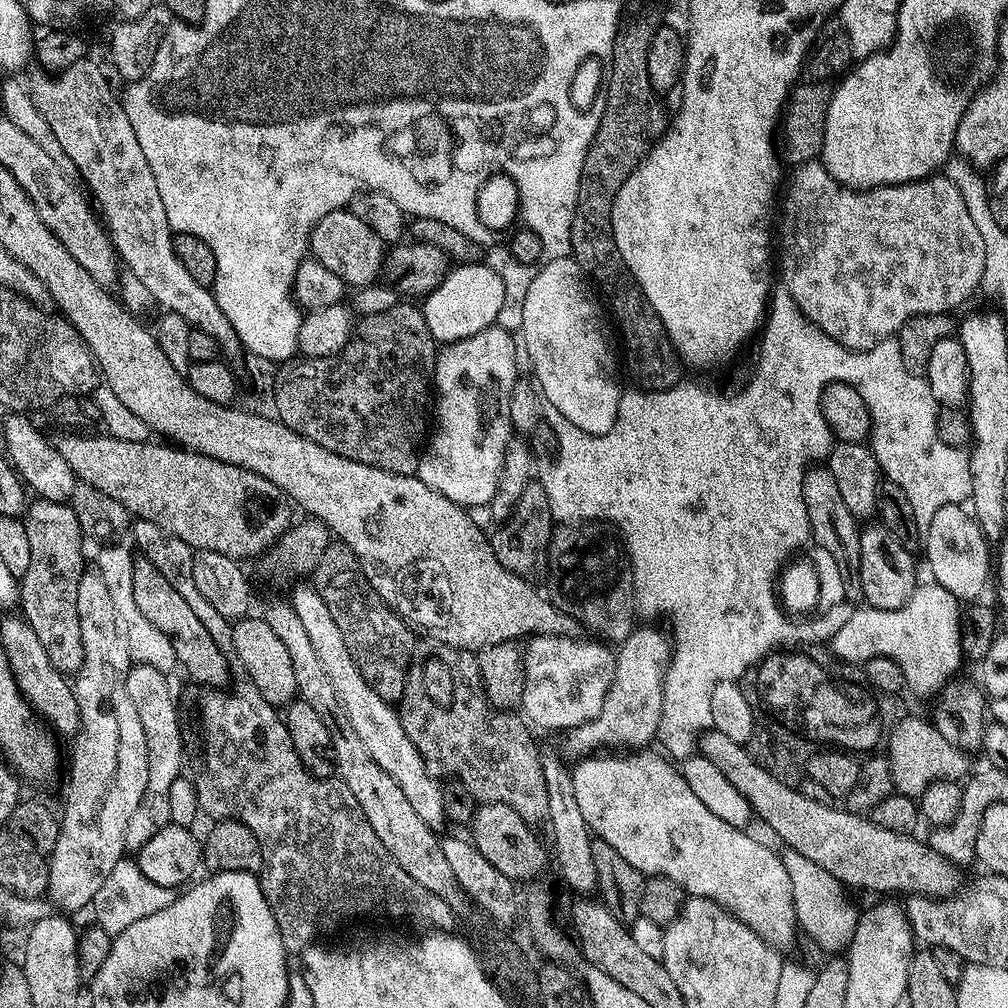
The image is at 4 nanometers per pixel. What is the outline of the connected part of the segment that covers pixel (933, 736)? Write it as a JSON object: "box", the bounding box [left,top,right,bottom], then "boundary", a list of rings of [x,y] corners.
{"box":[886,716,969,798],"boundary":[[[908,716],[900,720],[892,728],[892,733],[887,733],[888,749],[886,755],[892,768],[893,786],[899,795],[918,798],[935,780],[959,781],[967,777],[969,753],[962,751],[958,746],[946,742],[942,734],[938,734],[936,725],[927,719],[919,720],[916,716]]]}

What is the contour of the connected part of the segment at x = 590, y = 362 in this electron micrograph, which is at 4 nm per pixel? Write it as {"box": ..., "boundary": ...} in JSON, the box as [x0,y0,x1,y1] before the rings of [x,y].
{"box":[518,256,622,436],"boundary":[[[571,256],[541,263],[535,272],[536,277],[533,275],[527,281],[528,289],[525,301],[522,302],[522,322],[518,331],[520,336],[524,335],[522,348],[523,351],[524,348],[528,351],[528,360],[536,371],[535,383],[543,399],[552,403],[553,413],[563,416],[568,423],[591,436],[606,434],[618,418],[618,402],[622,388],[616,385],[616,376],[612,373],[612,356],[608,353],[610,340],[609,337],[608,340],[604,337],[606,324],[590,291],[589,281]]]}

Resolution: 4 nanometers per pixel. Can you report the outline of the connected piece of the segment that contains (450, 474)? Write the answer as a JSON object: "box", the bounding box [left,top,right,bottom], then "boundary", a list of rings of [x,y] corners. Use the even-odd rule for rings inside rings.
{"box":[416,326,518,510],"boundary":[[[493,326],[465,340],[445,343],[436,357],[434,427],[416,475],[430,490],[438,490],[465,510],[491,505],[508,442],[514,436],[511,394],[518,379],[518,344],[512,338],[511,331]]]}

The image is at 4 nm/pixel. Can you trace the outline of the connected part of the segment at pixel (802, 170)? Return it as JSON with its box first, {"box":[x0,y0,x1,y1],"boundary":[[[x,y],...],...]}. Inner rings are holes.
{"box":[778,159,986,352],"boundary":[[[819,159],[807,160],[804,164],[795,165],[792,181],[788,184],[788,193],[783,193],[784,217],[778,220],[778,264],[784,275],[787,295],[794,298],[800,307],[800,313],[817,328],[824,331],[834,342],[838,342],[851,352],[868,352],[875,344],[895,337],[904,323],[912,316],[929,316],[930,314],[951,313],[951,308],[964,304],[972,295],[977,295],[982,278],[982,266],[986,249],[982,246],[982,238],[978,234],[974,222],[970,218],[970,210],[966,210],[966,202],[954,186],[954,182],[944,174],[933,174],[926,180],[910,180],[898,184],[889,184],[883,188],[869,188],[861,190],[848,188],[838,183],[826,170],[826,166]]]}

